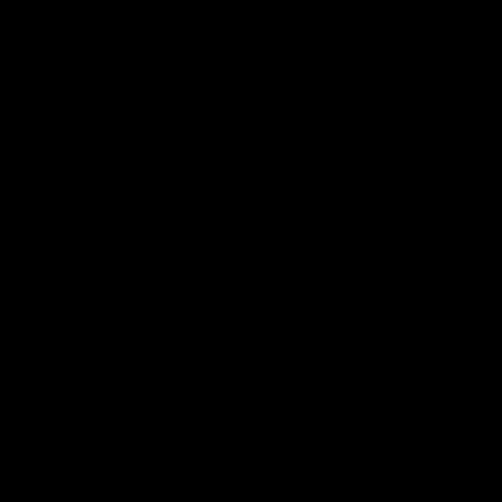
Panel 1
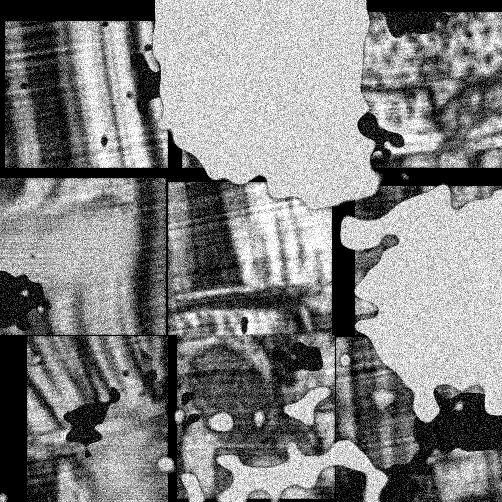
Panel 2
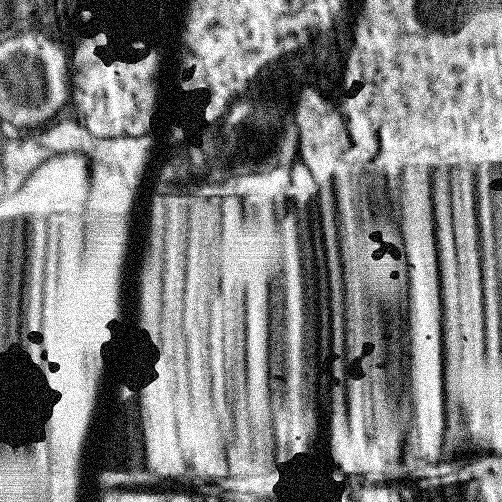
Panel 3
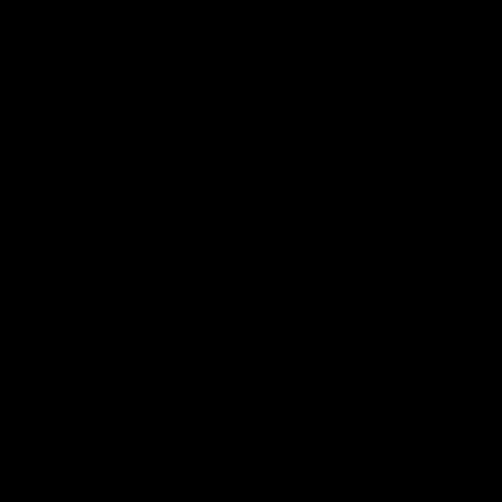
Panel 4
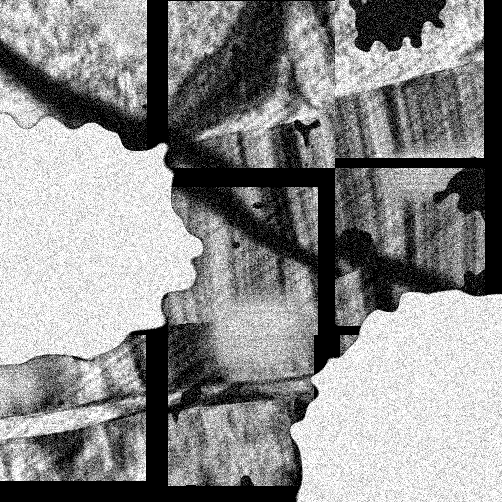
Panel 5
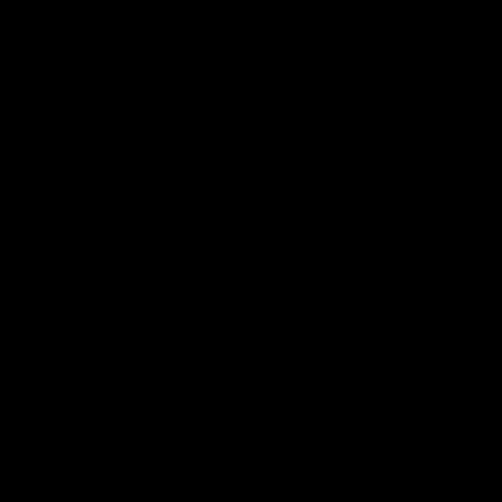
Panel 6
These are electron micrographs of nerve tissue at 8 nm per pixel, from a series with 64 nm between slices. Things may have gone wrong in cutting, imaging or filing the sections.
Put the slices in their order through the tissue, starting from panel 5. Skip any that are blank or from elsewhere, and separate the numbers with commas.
5, 3, 2

